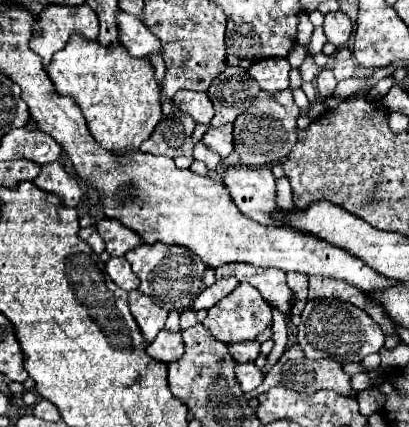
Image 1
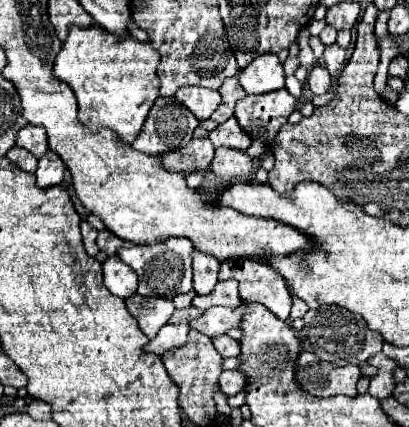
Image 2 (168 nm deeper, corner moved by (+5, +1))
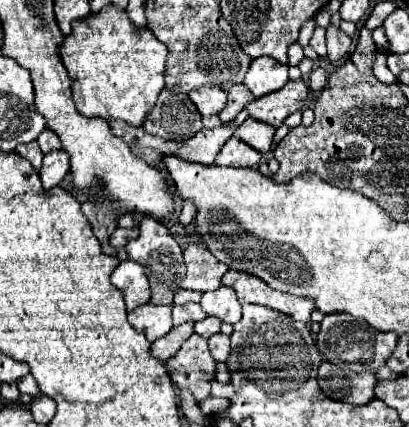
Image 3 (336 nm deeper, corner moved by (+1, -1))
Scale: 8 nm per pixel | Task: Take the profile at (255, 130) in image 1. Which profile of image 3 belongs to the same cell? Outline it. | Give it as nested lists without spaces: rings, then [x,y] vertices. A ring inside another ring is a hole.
[[[303,78],[289,80],[279,92],[249,102],[247,112],[251,118],[279,128],[289,114],[303,108],[305,96],[307,96],[307,84],[303,82]]]

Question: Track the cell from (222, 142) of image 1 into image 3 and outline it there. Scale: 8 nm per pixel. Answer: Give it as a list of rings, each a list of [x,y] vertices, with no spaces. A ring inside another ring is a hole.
[[[247,118],[235,132],[235,138],[243,140],[245,144],[253,146],[257,152],[267,154],[271,150],[275,136],[275,128],[267,126],[263,122],[255,122],[255,118]]]

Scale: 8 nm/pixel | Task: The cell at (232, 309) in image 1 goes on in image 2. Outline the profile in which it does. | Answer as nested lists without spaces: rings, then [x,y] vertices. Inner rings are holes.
[[[241,300],[239,308],[223,308],[223,306],[211,306],[203,312],[201,318],[191,320],[191,328],[207,334],[209,338],[217,338],[221,334],[227,334],[231,328],[241,328],[243,324],[243,312],[247,310],[247,302]]]

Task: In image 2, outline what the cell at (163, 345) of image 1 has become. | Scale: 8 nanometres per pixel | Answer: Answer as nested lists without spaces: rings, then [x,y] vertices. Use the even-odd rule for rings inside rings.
[[[167,322],[143,350],[149,354],[163,356],[163,352],[169,352],[169,350],[183,346],[187,342],[187,332],[189,332],[187,322],[177,322],[177,324]]]

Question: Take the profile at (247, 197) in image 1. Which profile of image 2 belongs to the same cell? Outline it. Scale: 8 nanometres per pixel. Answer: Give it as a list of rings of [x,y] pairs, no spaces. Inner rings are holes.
[[[217,148],[215,158],[211,162],[211,170],[221,182],[229,182],[229,184],[237,180],[245,182],[253,178],[251,158],[245,152],[233,148]]]

